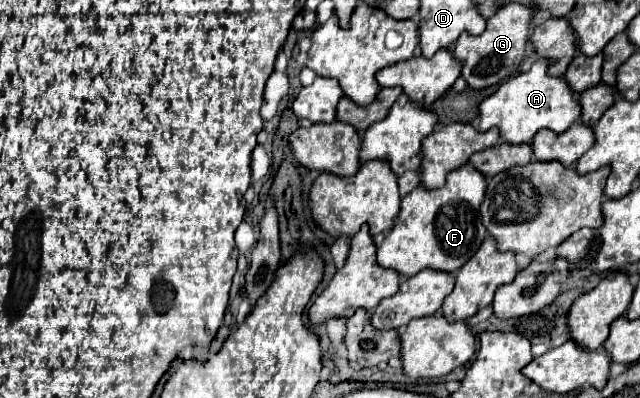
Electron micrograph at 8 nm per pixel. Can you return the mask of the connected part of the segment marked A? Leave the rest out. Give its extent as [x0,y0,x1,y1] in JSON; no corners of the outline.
[478,59,580,143]

